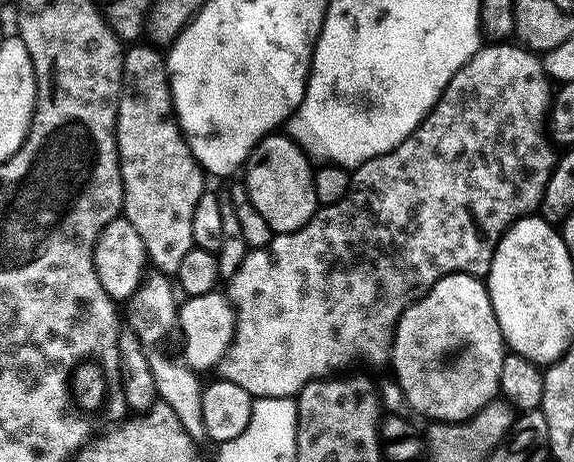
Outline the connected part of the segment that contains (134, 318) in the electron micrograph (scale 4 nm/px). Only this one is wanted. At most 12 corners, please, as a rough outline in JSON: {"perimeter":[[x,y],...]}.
{"perimeter":[[151,268],[126,299],[156,395],[206,439],[200,375],[154,346],[176,325],[176,287]]}

